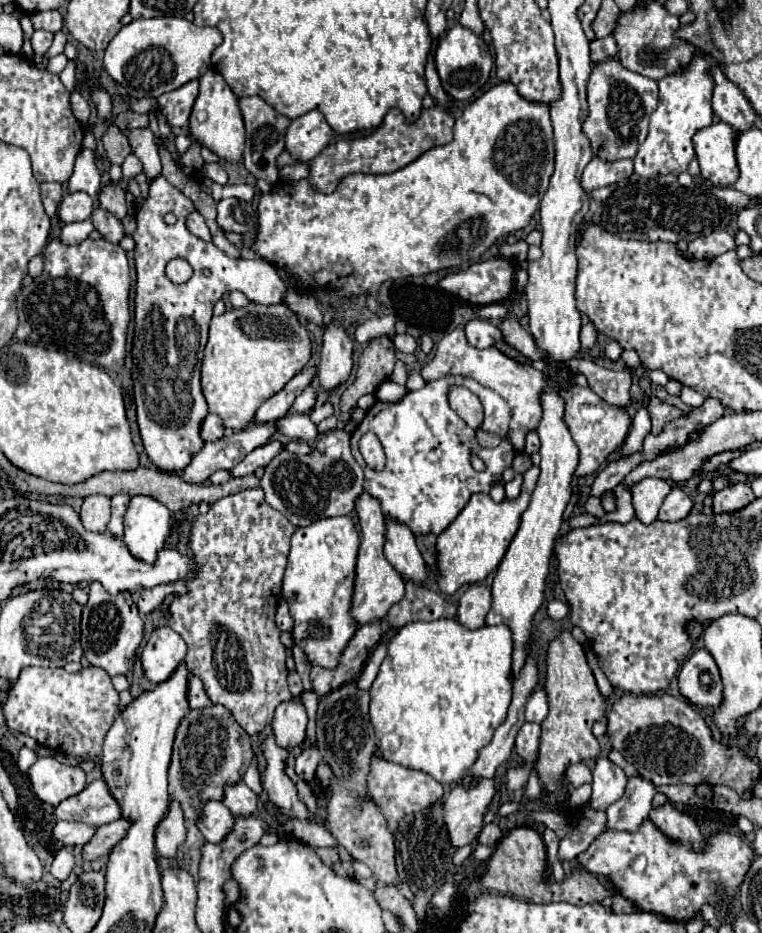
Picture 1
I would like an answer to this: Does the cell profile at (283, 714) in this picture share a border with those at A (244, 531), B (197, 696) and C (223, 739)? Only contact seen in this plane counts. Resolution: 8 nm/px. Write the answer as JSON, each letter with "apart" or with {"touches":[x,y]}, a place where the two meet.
{"A":{"touches":[275,709]},"B":"apart","C":"apart"}

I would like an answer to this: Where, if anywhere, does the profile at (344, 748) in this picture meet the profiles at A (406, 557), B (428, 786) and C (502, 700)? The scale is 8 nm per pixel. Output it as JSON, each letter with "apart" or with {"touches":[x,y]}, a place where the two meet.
{"A":"apart","B":{"touches":[372,800]},"C":{"touches":[369,717]}}

